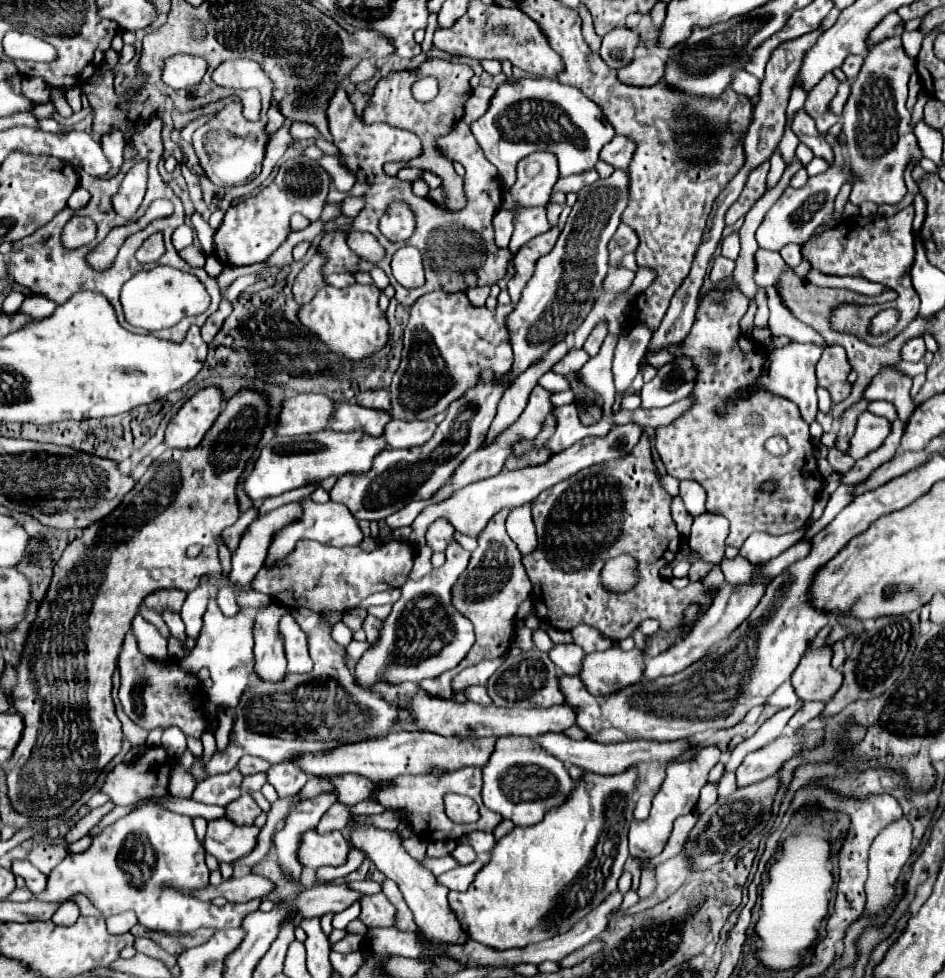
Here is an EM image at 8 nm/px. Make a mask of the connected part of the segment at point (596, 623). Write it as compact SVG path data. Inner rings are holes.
M648 433L642 435L640 443L632 449L628 457L612 459L604 465L586 467L584 471L572 475L572 479L566 479L564 483L558 483L548 491L540 493L532 501L532 517L536 525L538 547L534 553L522 559L526 573L532 581L532 603L538 619L550 623L560 631L570 631L576 625L584 623L596 627L608 639L626 639L644 619L656 619L660 627L680 627L680 623L684 623L684 611L692 603L700 603L702 617L708 605L712 605L712 599L708 599L708 593L702 587L702 583L689 583L680 590L672 587L672 583L662 579L658 573L666 561L674 561L682 541L672 521L670 505L672 497L660 483L656 465L652 461ZM622 553L628 553L638 559L640 581L632 591L624 595L610 595L600 585L600 569L604 567L604 561Z

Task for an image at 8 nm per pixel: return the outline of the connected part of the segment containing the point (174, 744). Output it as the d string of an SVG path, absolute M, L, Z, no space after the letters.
M176 727L166 729L164 735L162 735L162 747L166 751L170 751L176 759L180 759L182 753L186 751L186 737L184 737L184 733L180 729L176 729Z

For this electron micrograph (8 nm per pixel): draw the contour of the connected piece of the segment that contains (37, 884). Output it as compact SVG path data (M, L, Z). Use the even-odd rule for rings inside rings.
M20 859L20 861L14 861L12 863L12 871L14 875L22 875L26 879L26 887L36 895L38 891L44 891L46 883L48 883L48 877L44 873L40 873L30 861L26 859Z

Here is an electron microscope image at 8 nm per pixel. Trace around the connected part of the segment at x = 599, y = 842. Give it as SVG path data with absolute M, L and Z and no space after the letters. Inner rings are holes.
M634 769L608 777L586 773L562 807L548 811L534 827L516 827L512 833L502 837L492 849L492 859L482 867L482 871L478 871L470 889L464 893L448 893L450 911L456 915L468 937L498 949L528 947L530 943L568 931L580 917L598 907L606 895L616 891L618 877L624 869L624 861L628 859L628 827L634 819L634 783Z

